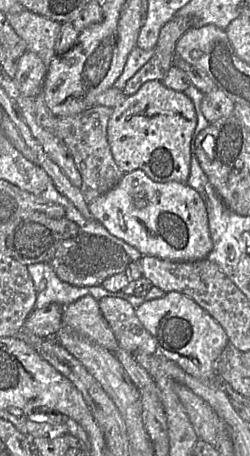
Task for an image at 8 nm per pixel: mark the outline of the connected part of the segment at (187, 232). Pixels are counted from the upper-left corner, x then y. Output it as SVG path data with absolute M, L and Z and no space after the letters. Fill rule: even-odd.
M142 170L125 173L119 183L88 203L89 212L114 237L143 255L174 262L206 259L213 249L207 207L199 193L178 182L158 183Z

